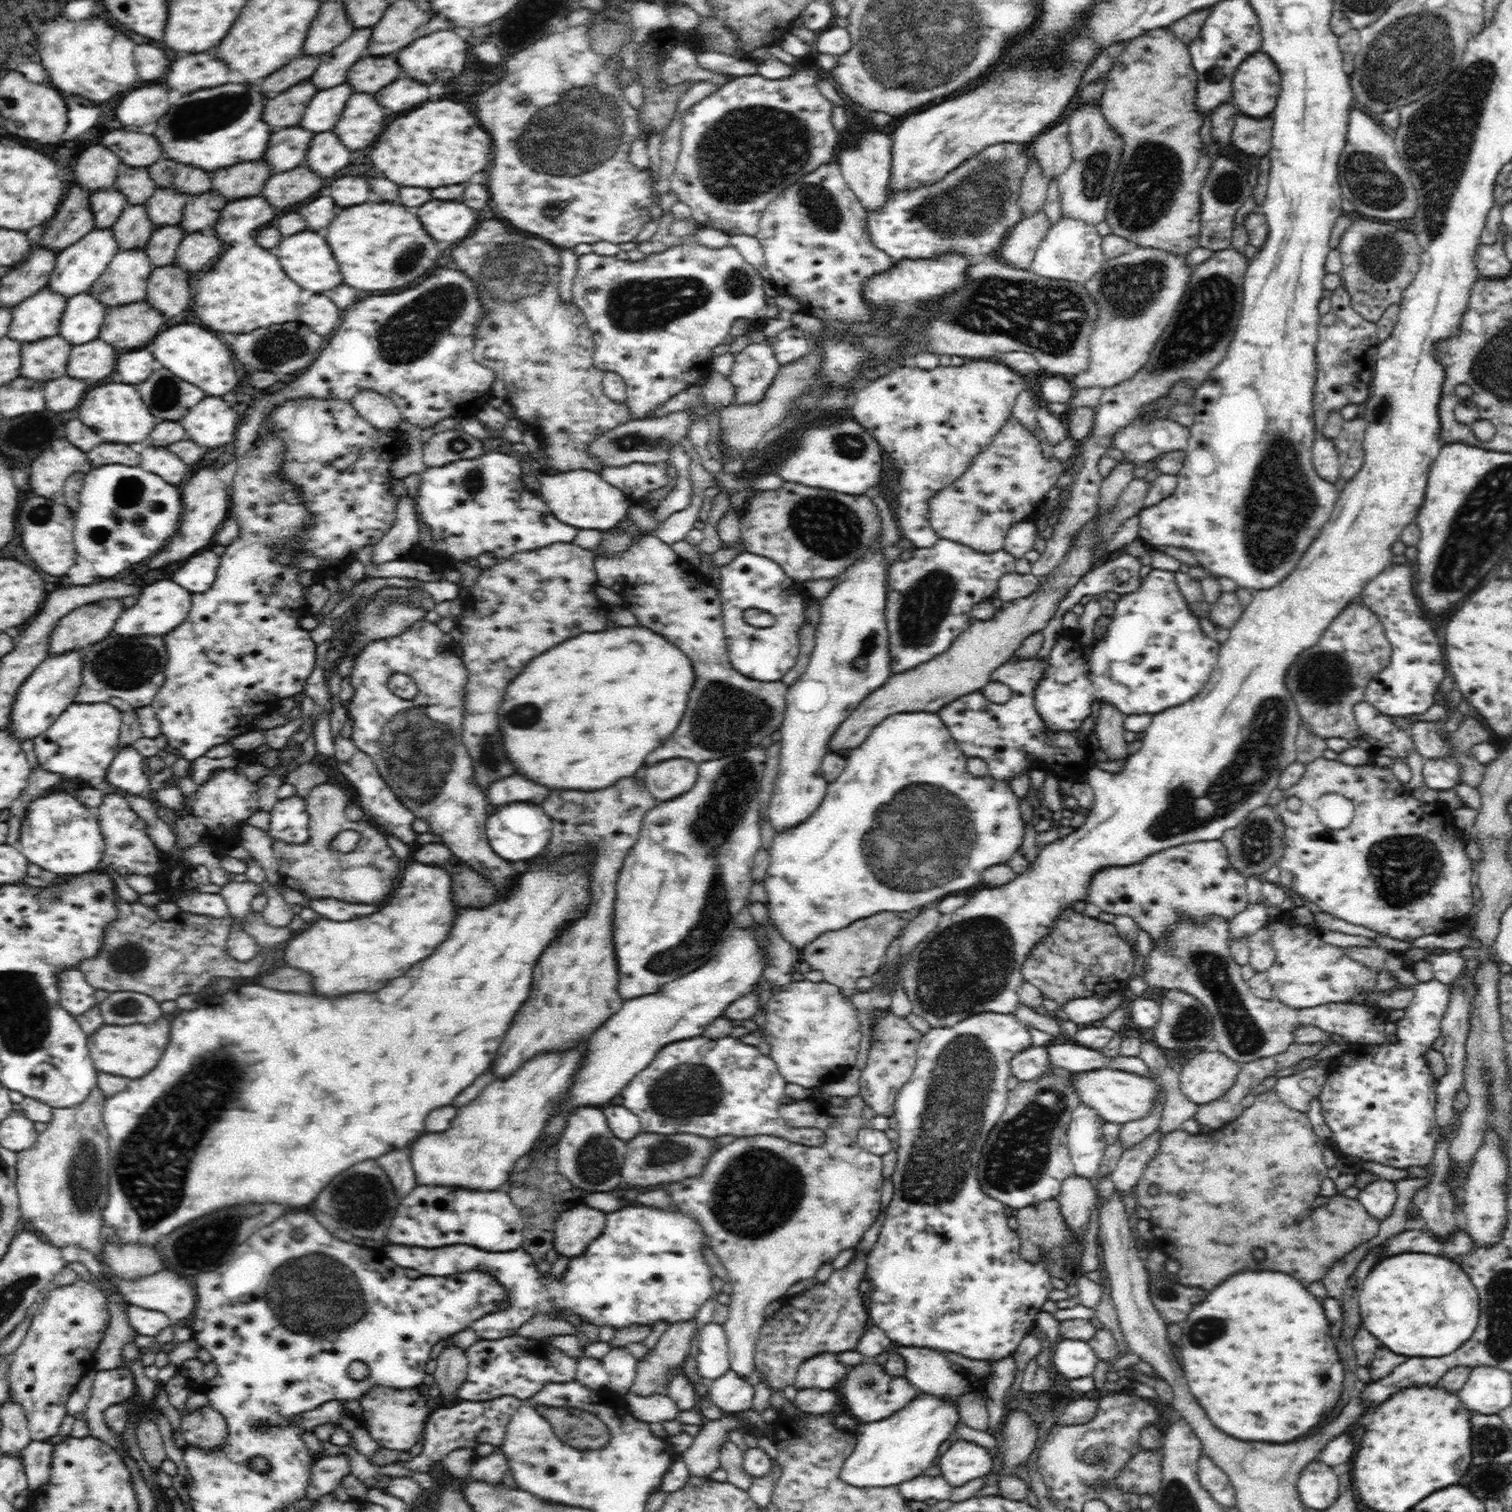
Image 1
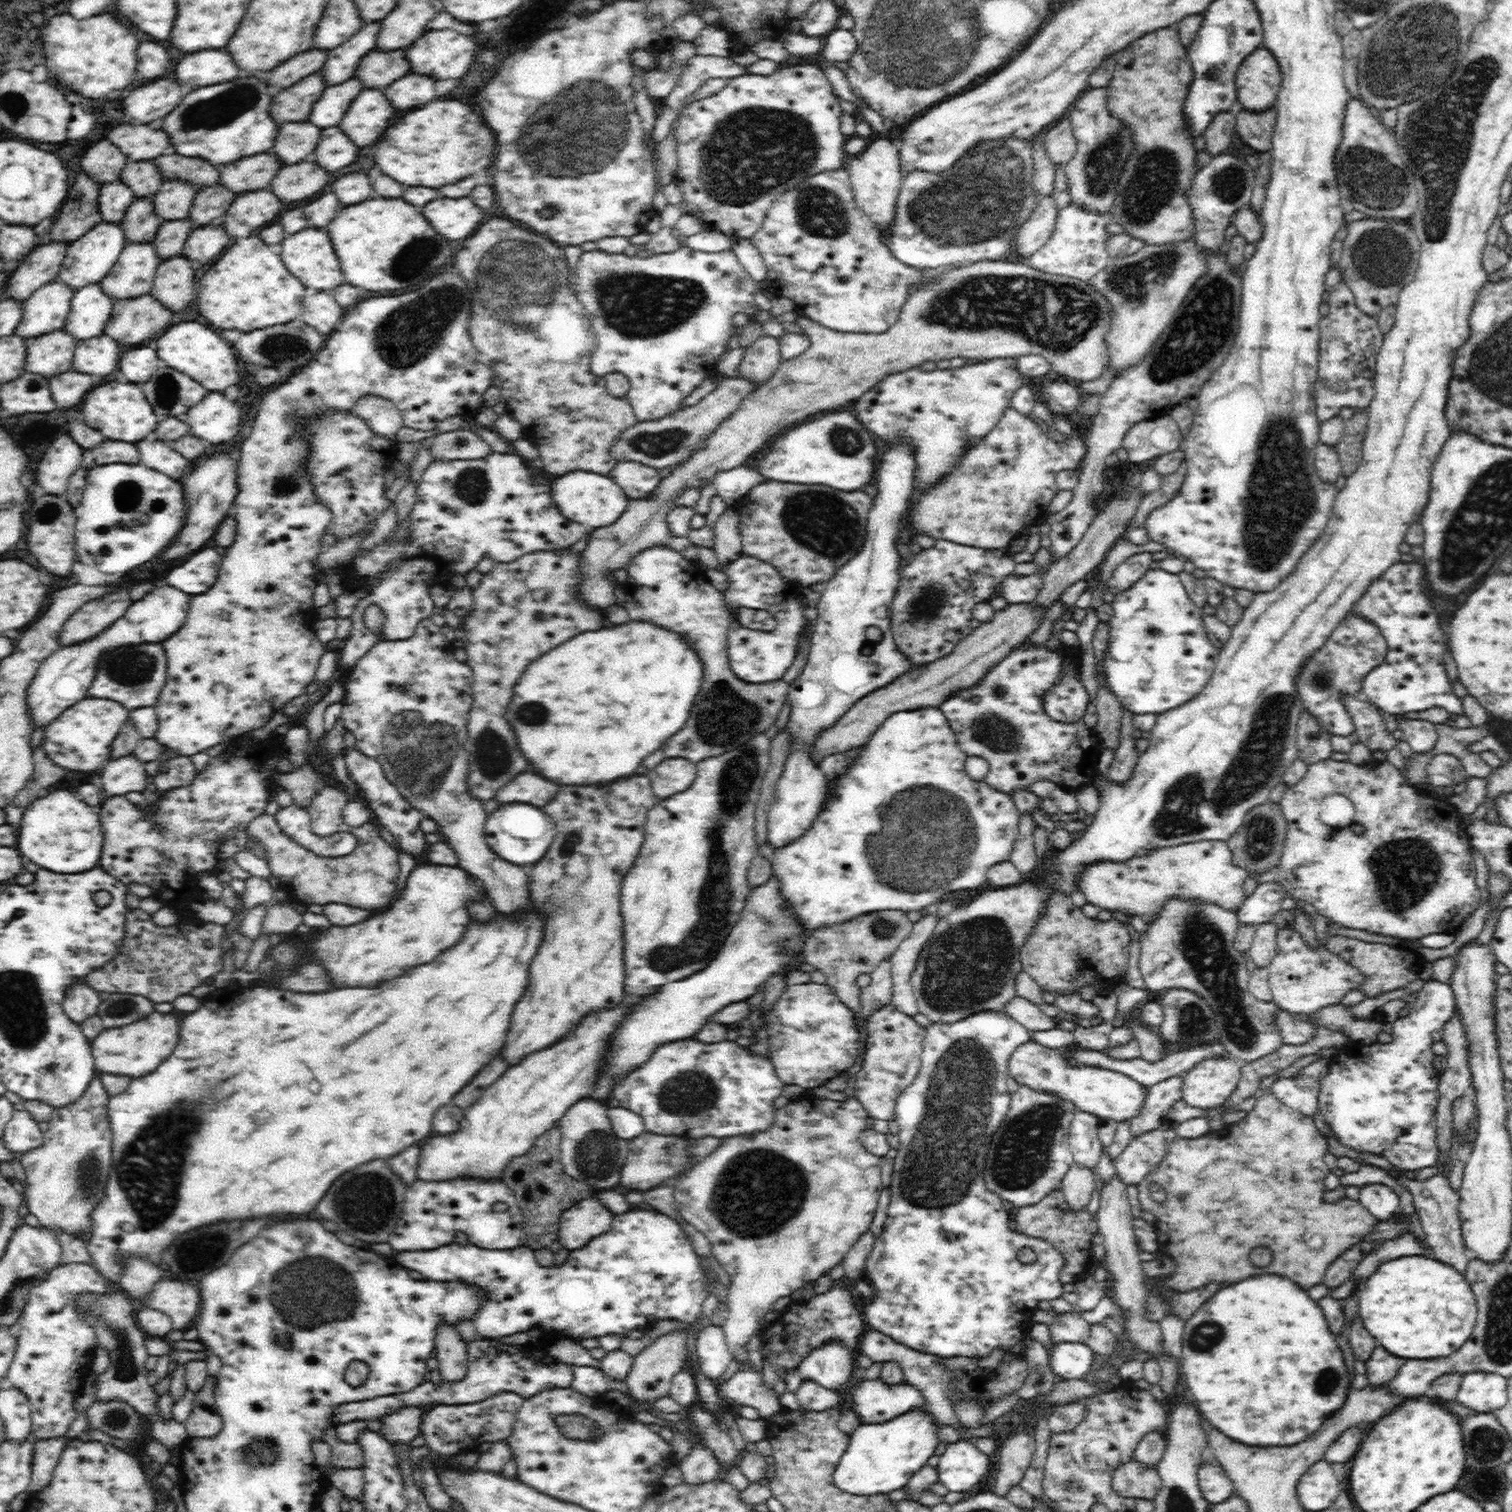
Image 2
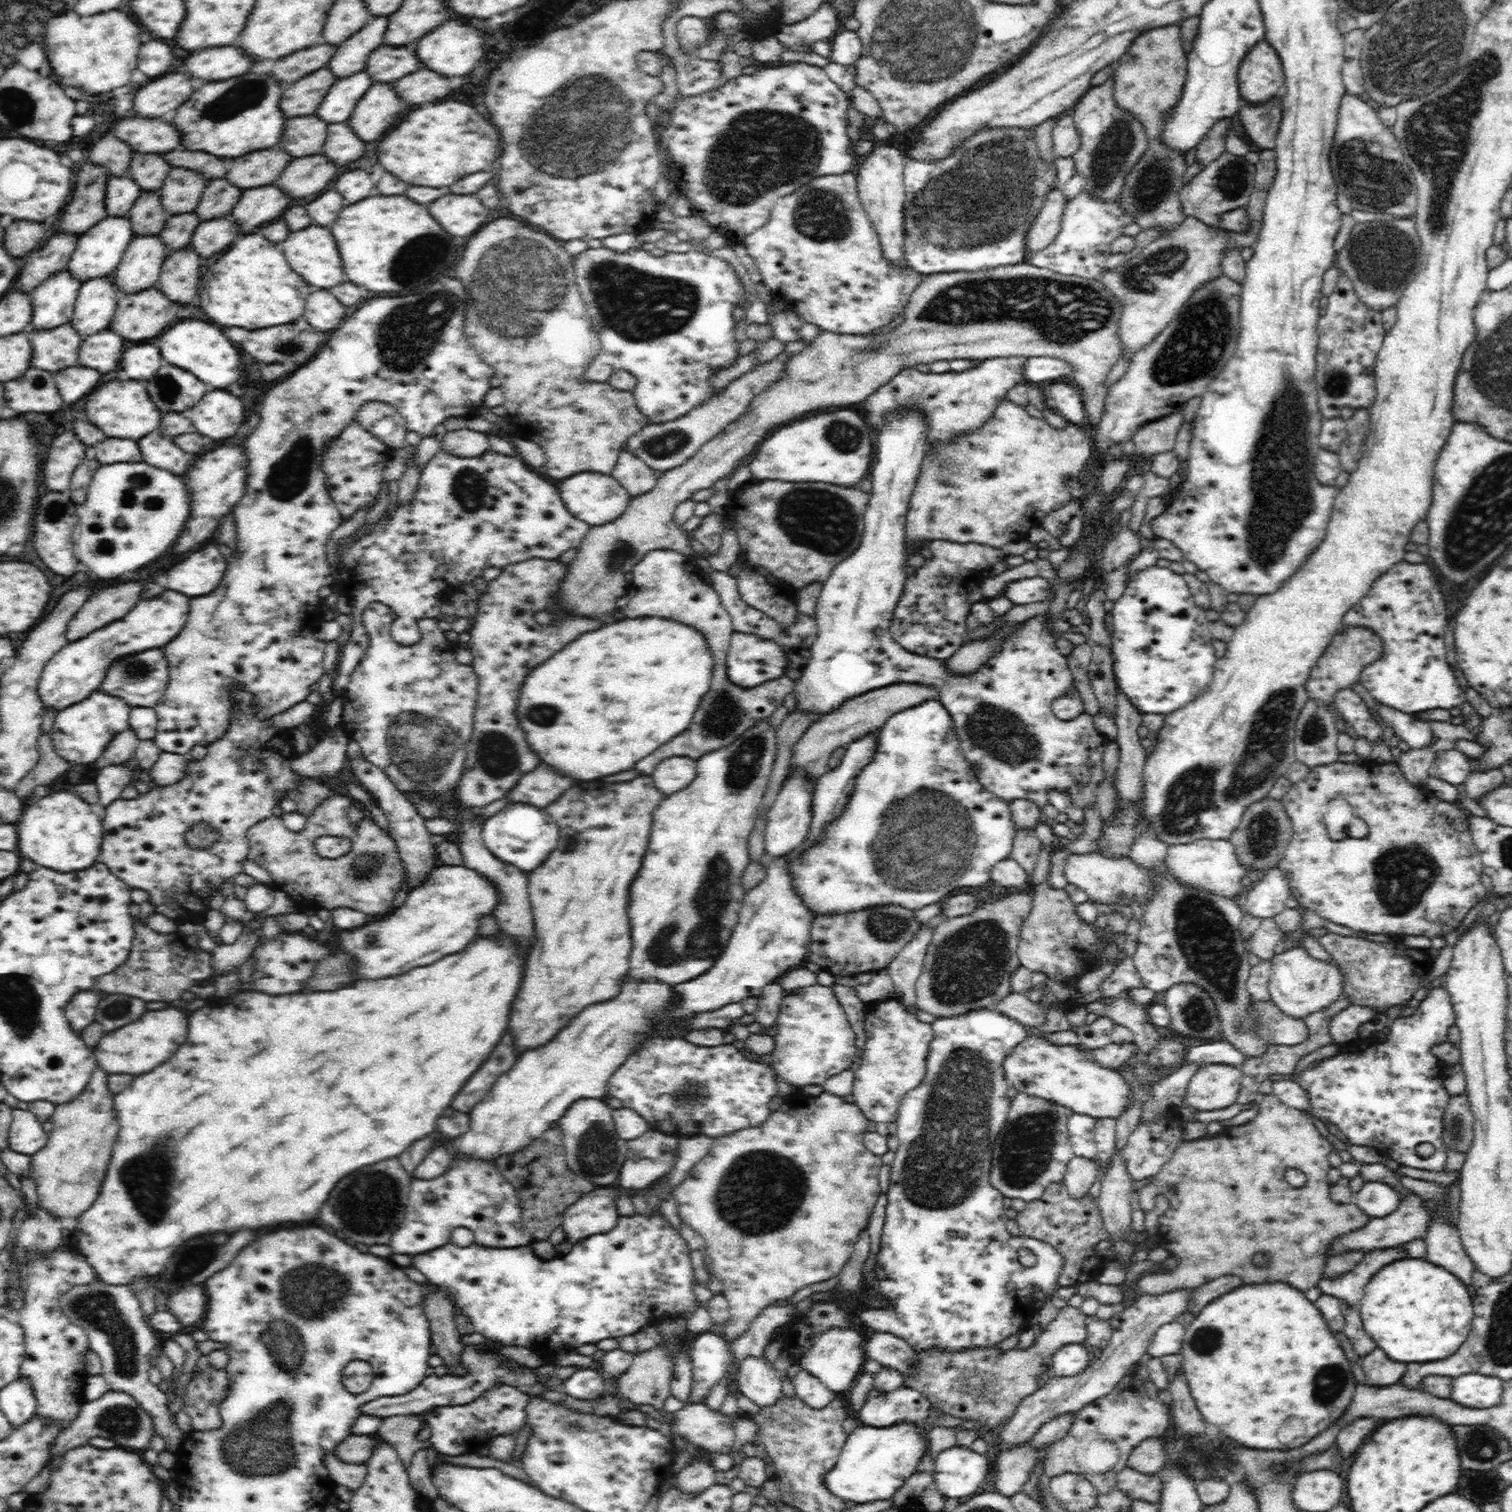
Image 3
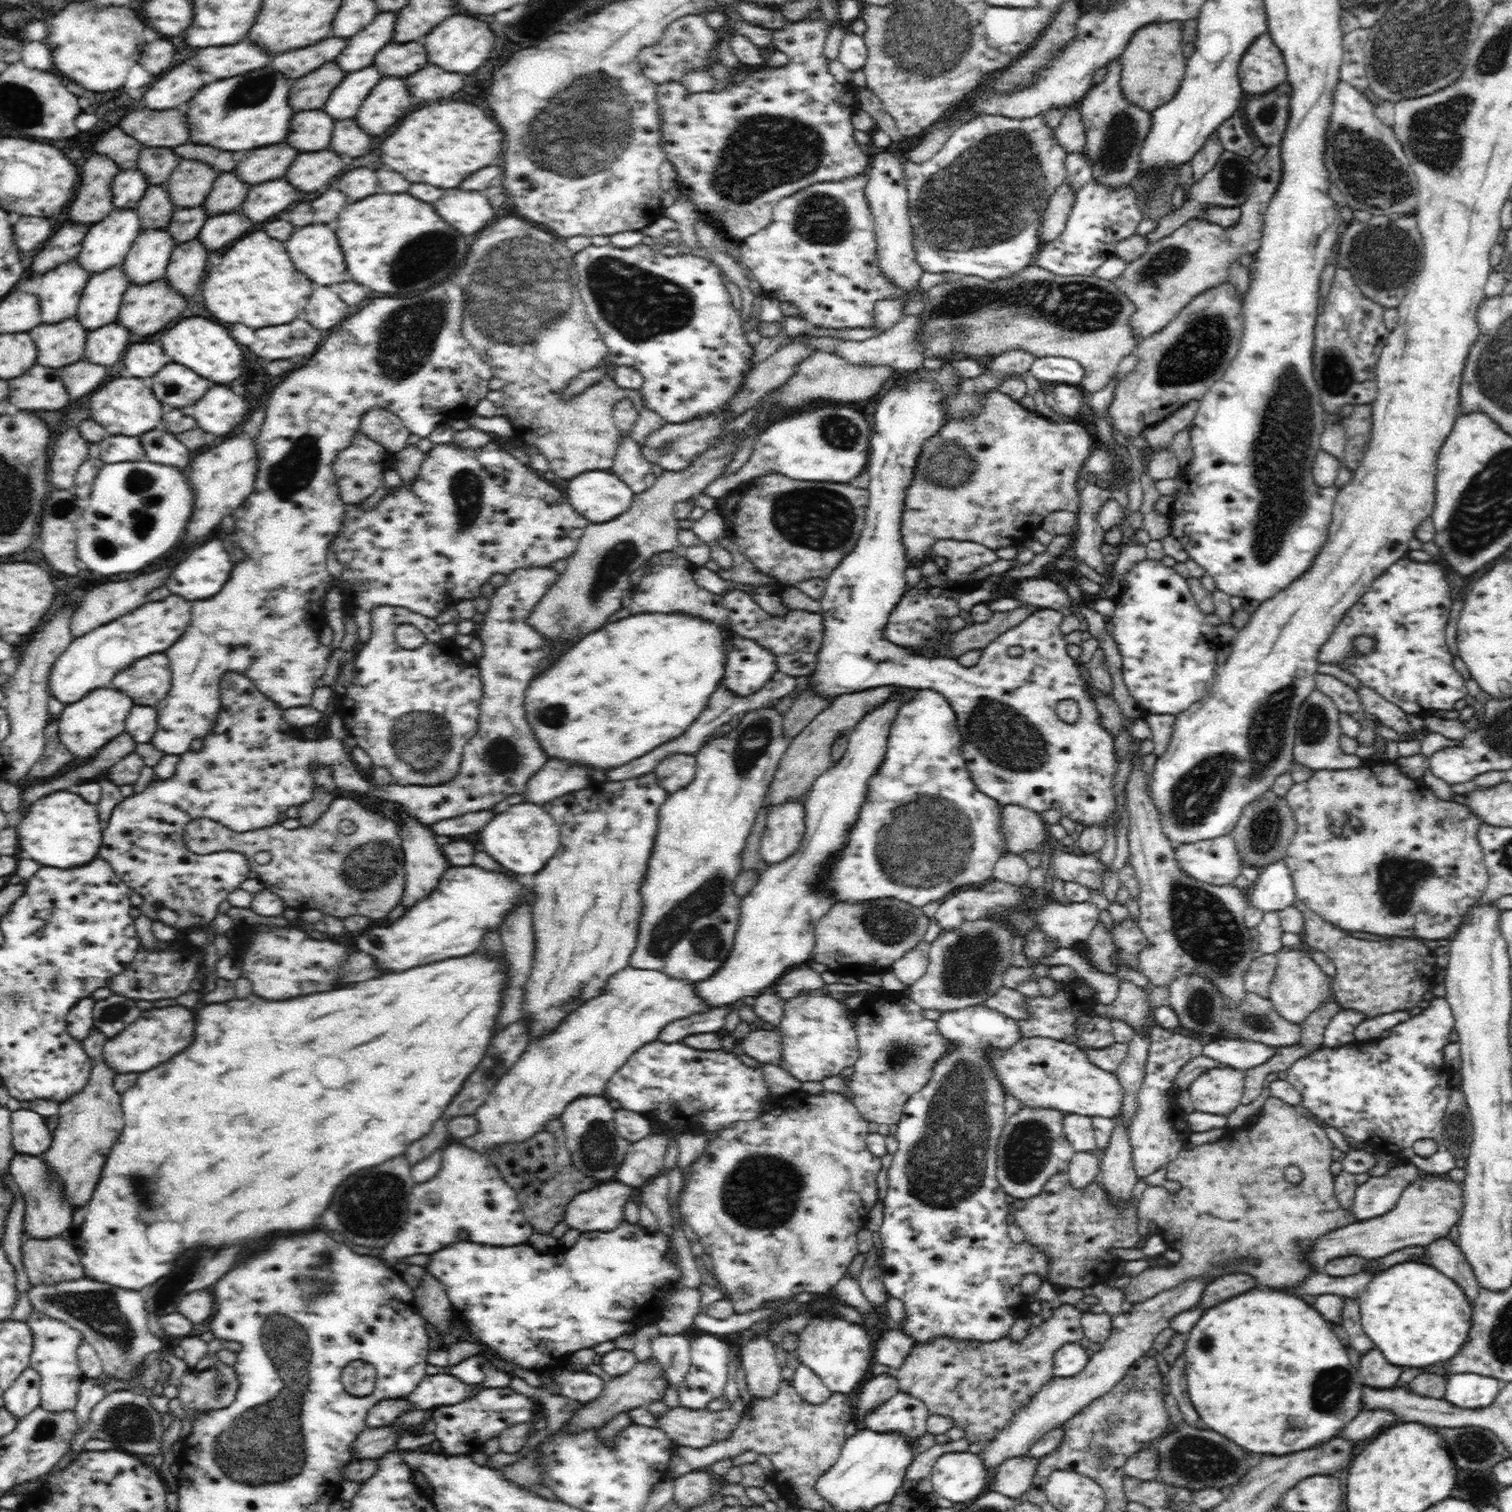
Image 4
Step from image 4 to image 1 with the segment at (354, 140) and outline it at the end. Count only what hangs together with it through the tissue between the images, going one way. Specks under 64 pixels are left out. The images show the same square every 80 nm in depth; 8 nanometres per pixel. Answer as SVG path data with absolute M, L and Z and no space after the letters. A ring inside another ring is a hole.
M334 130L330 132L320 132L315 134L312 140L312 154L308 154L308 158L304 160L304 166L312 168L312 172L326 178L336 174L338 170L342 170L346 164L350 164L350 150L346 146L342 146L343 142L338 140L338 136L334 134Z

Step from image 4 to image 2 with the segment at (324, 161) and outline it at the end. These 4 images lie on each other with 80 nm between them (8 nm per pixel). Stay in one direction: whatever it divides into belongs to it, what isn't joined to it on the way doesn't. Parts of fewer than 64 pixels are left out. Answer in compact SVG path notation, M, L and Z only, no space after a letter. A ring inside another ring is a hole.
M300 162L282 168L280 174L276 174L276 178L270 182L269 189L281 202L288 204L318 194L330 182L330 178L332 176L318 164Z

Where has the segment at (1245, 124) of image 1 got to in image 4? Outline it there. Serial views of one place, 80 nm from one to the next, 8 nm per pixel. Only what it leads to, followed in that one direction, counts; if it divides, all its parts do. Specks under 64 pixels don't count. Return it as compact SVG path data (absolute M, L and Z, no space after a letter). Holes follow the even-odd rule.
M1287 81L1274 90L1245 99L1244 116L1256 138L1266 147L1278 145L1290 121L1291 85Z

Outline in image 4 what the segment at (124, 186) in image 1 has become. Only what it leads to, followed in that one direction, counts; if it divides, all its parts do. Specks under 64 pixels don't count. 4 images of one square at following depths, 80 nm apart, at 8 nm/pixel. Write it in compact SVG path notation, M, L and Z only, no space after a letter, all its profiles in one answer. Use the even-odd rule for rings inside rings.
M144 148L136 159L136 168L146 177L147 183L156 186L165 184L182 158L174 154L173 148Z

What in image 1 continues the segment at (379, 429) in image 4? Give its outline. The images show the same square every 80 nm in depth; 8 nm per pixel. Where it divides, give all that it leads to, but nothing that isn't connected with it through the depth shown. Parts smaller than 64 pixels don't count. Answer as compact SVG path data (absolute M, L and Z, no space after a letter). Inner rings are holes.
M363 390L352 398L353 407L376 429L396 429L402 419L393 400L374 390Z

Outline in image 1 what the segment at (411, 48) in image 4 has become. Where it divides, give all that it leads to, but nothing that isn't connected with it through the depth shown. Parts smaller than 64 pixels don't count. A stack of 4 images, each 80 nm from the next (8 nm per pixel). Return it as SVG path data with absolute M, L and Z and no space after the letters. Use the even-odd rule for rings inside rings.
M366 55L348 72L348 82L354 92L368 92L374 94L382 90L384 86L392 84L400 76L400 66L394 56L376 56Z

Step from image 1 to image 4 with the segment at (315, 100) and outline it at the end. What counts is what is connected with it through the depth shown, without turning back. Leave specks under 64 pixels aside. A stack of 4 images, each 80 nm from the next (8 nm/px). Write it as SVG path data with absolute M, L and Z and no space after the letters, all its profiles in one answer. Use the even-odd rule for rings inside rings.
M368 66L360 72L352 72L344 78L336 90L332 90L332 98L323 104L323 110L332 114L332 118L342 120L342 118L352 118L358 112L358 106L366 100L370 90L382 80L378 76L375 66Z

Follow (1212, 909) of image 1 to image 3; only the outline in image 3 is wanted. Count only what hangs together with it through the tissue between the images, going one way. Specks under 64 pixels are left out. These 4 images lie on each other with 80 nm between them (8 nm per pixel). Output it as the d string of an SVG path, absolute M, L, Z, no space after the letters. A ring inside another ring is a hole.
M1202 839L1188 844L1171 845L1166 861L1172 875L1176 875L1182 883L1190 883L1191 886L1206 887L1220 895L1242 894L1244 885L1242 878L1246 876L1247 868L1239 863L1235 855L1234 845L1228 839ZM1100 852L1087 854L1071 854L1067 857L1064 865L1064 872L1067 881L1075 884L1088 894L1089 900L1100 902L1100 904L1114 904L1120 894L1124 894L1130 900L1139 904L1145 904L1149 894L1147 878L1149 874L1145 870L1137 868L1128 857L1110 857Z

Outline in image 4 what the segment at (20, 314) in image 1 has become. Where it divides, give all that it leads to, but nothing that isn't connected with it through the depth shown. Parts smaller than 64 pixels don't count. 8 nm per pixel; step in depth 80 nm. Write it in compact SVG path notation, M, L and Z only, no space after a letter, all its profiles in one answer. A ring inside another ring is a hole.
M77 259L64 262L42 275L42 284L37 293L42 323L56 323L75 315L91 276L77 263Z

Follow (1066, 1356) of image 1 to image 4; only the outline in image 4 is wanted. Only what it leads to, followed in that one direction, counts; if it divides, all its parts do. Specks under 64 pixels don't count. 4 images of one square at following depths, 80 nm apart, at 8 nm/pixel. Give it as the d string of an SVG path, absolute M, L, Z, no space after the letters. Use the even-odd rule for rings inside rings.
M1068 1342L1056 1350L1053 1358L1054 1377L1075 1377L1088 1364L1088 1352L1079 1343Z

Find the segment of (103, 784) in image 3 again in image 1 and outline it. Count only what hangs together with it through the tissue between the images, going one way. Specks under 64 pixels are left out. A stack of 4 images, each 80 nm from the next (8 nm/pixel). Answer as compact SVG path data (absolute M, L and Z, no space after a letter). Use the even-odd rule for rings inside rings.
M133 744L121 749L116 754L104 780L119 790L125 790L126 793L155 801L150 794L149 777L144 773L145 758L138 753Z

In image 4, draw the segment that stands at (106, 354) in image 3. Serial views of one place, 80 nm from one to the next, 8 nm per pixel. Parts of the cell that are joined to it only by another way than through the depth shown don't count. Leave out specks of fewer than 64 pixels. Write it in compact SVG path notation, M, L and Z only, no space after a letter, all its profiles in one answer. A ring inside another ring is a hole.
M117 322L89 331L84 359L92 364L114 366L120 358L123 358L129 347L130 338L132 334L129 330Z

